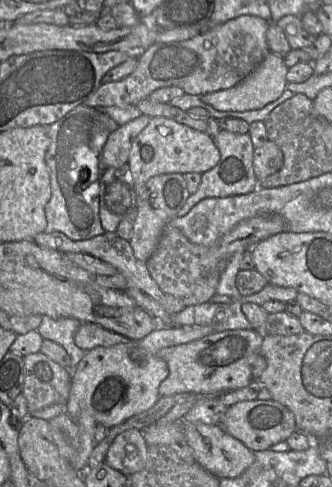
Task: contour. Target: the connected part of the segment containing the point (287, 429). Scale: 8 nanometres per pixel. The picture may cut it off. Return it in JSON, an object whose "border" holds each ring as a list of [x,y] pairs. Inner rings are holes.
{"border":[[[273,400],[243,401],[229,406],[221,420],[221,427],[254,452],[270,450],[273,445],[285,442],[293,433],[298,431],[293,413]]]}

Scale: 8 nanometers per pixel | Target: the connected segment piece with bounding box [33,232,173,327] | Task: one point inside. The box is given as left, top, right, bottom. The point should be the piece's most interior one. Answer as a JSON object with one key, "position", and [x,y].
{"position":[108,247]}

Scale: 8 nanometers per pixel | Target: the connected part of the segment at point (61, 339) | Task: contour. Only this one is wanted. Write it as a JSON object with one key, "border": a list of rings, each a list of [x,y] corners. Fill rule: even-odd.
{"border":[[[42,316],[42,322],[37,329],[44,339],[58,343],[66,350],[72,361],[72,369],[86,352],[77,347],[74,341],[75,333],[81,324],[82,322],[74,318],[53,319],[49,316]]]}

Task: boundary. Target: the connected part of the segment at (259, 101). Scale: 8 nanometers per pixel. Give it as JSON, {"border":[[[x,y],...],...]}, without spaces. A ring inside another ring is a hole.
{"border":[[[269,51],[262,63],[234,87],[208,93],[202,101],[219,111],[249,111],[278,99],[287,87],[284,59]]]}

